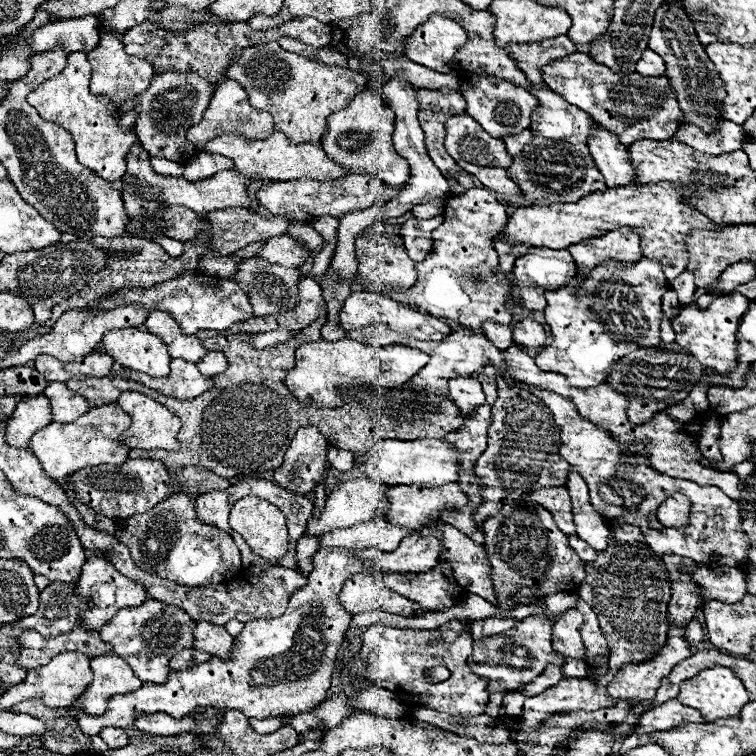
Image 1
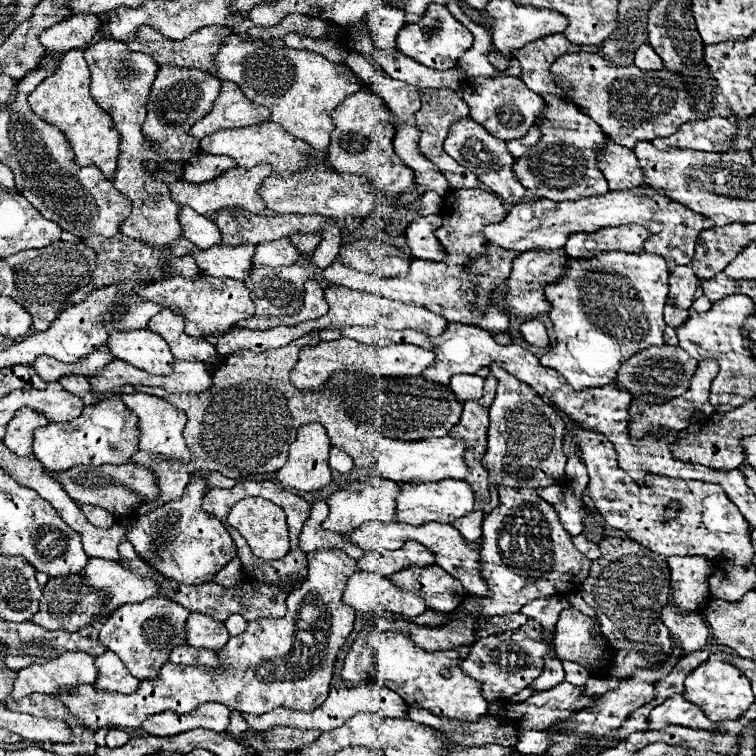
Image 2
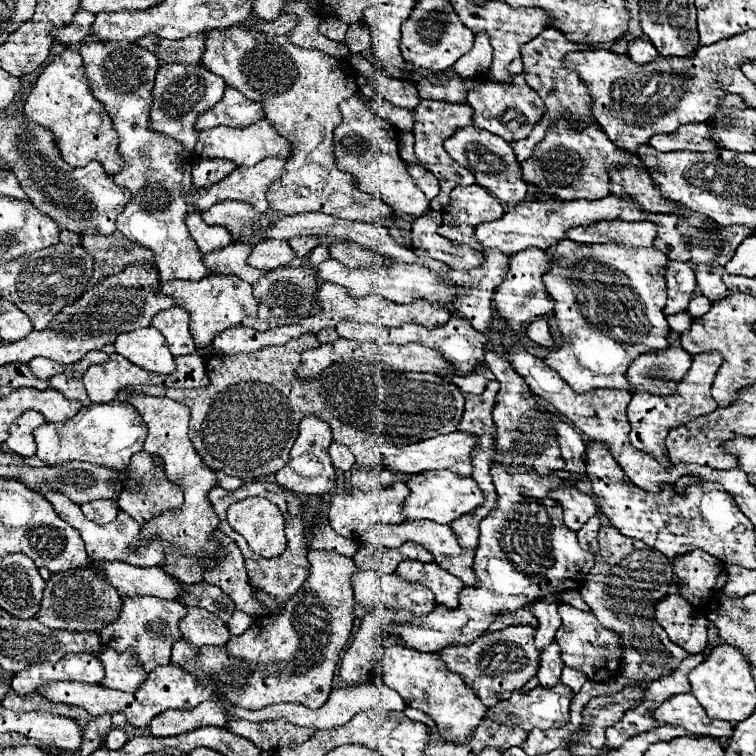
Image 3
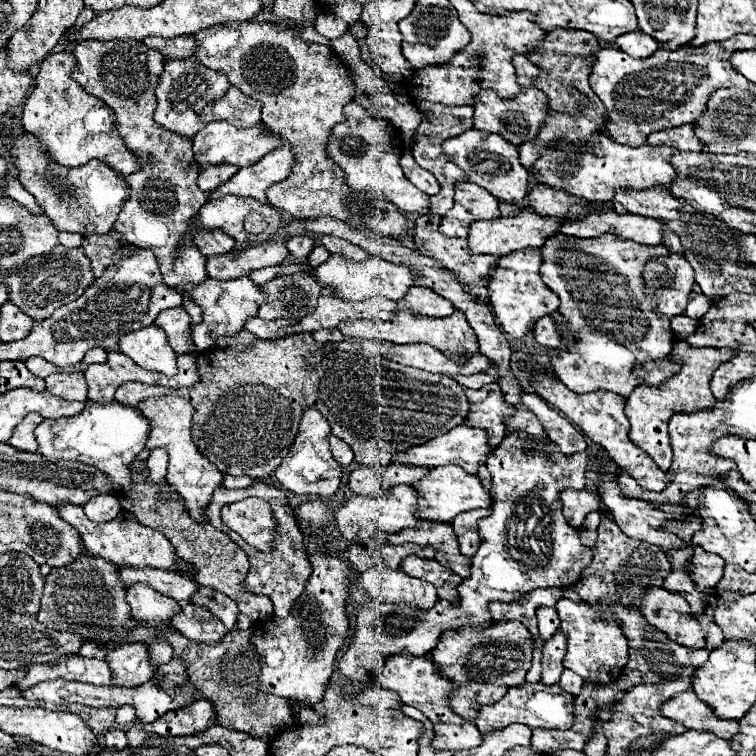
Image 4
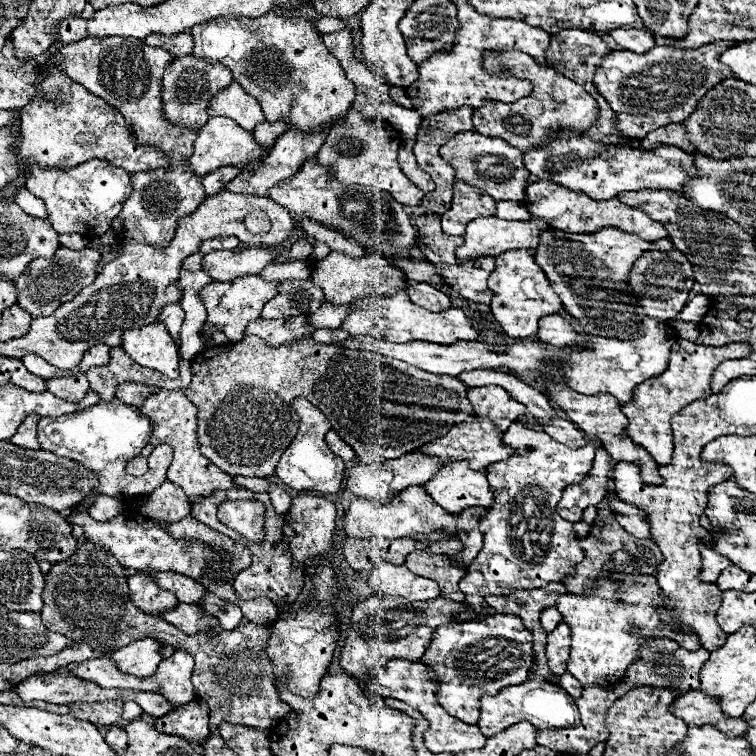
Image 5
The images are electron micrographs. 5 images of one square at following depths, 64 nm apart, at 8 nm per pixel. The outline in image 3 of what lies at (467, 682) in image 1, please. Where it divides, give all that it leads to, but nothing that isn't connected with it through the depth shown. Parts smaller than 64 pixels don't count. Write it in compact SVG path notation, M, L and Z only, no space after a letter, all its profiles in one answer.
M380 638L380 646L380 670L386 686L396 690L406 700L406 706L424 710L436 722L438 732L446 742L470 742L470 736L480 724L480 718L484 718L486 706L476 698L476 694L472 694L464 680L456 678L456 674L446 670L444 662L440 662L440 656L436 652L414 652L406 646L396 646L396 642L388 638Z

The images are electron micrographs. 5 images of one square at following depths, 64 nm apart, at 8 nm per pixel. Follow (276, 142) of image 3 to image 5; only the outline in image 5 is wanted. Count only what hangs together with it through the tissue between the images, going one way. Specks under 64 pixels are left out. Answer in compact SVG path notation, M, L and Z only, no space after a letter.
M214 116L210 118L198 132L198 138L196 138L196 146L194 146L194 152L192 156L186 158L190 170L198 176L204 176L208 174L210 170L216 170L220 166L238 166L242 162L248 162L252 158L258 158L262 154L262 148L254 142L252 138L252 132L248 130L242 130L232 118L228 116Z

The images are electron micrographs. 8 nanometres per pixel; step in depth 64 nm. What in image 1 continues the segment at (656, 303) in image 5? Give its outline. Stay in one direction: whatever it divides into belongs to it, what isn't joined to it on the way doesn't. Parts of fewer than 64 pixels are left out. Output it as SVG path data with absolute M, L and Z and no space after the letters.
M684 270L682 274L678 274L678 276L672 280L670 288L678 294L680 304L688 304L690 300L694 300L694 290L696 290L694 274L692 274L692 272L688 272L688 270Z

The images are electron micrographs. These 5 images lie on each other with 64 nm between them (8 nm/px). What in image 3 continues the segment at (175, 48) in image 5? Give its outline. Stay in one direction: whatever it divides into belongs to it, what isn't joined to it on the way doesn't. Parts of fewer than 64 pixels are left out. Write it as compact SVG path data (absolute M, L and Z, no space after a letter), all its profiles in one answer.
M148 34L148 38L140 38L136 44L154 52L164 64L200 64L204 34L194 34L190 38L180 38L174 42L166 42L164 38L156 38L156 34Z

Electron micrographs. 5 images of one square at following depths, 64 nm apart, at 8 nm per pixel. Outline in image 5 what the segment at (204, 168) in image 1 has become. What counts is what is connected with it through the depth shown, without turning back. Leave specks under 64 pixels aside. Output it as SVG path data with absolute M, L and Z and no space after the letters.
M220 166L218 170L206 174L202 180L204 180L204 188L206 188L206 196L212 196L212 194L218 194L230 180L234 180L236 176L240 174L240 168L236 166Z

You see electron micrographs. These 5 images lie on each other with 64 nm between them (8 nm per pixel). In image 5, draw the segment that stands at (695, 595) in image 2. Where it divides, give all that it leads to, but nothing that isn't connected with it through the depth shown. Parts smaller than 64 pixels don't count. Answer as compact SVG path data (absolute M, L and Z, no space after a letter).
M704 544L700 546L700 554L704 558L702 572L700 572L700 578L704 578L704 582L716 582L718 576L722 574L722 570L732 566L732 562L728 562L726 556L718 554L716 550L712 550L712 548L704 546Z

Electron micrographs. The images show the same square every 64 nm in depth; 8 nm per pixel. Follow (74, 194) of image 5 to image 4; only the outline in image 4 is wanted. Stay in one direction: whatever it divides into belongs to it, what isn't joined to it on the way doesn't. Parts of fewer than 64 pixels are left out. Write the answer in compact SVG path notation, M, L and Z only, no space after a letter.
M28 132L2 134L2 144L10 148L12 164L18 170L20 184L40 202L46 216L58 232L76 232L82 236L108 234L130 196L124 174L108 168L100 160L90 160L80 168L64 168L52 162L40 148L38 140Z

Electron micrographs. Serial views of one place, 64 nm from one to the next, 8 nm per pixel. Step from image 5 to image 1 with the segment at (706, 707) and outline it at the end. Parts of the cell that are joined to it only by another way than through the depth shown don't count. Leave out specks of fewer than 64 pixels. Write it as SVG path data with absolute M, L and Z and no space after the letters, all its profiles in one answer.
M672 698L648 712L644 712L640 716L640 720L636 722L636 726L640 726L640 730L634 730L634 732L640 732L640 734L648 734L648 730L668 730L668 726L684 726L684 724L704 724L702 722L702 714L696 710L696 708L690 708L690 706L684 706L680 704L678 698Z

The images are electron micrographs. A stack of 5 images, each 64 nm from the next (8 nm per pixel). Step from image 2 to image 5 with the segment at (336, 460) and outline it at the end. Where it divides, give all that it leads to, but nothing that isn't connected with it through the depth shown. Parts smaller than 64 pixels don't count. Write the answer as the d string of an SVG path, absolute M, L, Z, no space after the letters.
M330 430L330 432L326 434L326 442L328 442L328 446L332 448L332 452L334 452L336 456L340 456L344 462L350 462L350 460L356 458L354 450L352 450L334 430Z

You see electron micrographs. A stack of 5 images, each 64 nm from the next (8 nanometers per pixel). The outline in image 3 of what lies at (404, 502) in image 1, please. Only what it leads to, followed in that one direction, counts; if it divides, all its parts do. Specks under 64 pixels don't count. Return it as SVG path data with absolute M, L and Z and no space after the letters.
M434 470L428 474L418 474L408 482L410 496L408 496L408 506L404 508L404 514L408 514L408 520L434 520L438 524L448 524L462 514L472 512L474 508L480 508L484 504L484 494L478 488L476 480L470 476L460 476L452 470Z

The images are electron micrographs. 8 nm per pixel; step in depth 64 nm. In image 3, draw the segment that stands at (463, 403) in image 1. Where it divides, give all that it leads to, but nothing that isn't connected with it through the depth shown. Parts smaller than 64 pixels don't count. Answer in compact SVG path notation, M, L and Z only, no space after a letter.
M466 374L466 376L452 376L452 382L456 386L460 386L460 390L466 392L472 392L472 394L480 394L484 392L484 386L488 384L488 378L482 376L482 374Z

